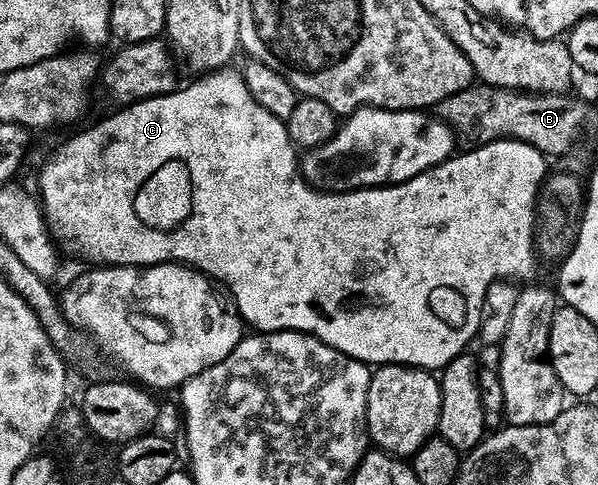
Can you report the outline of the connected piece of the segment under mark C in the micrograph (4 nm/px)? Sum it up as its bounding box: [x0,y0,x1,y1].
[39,67,549,371]

